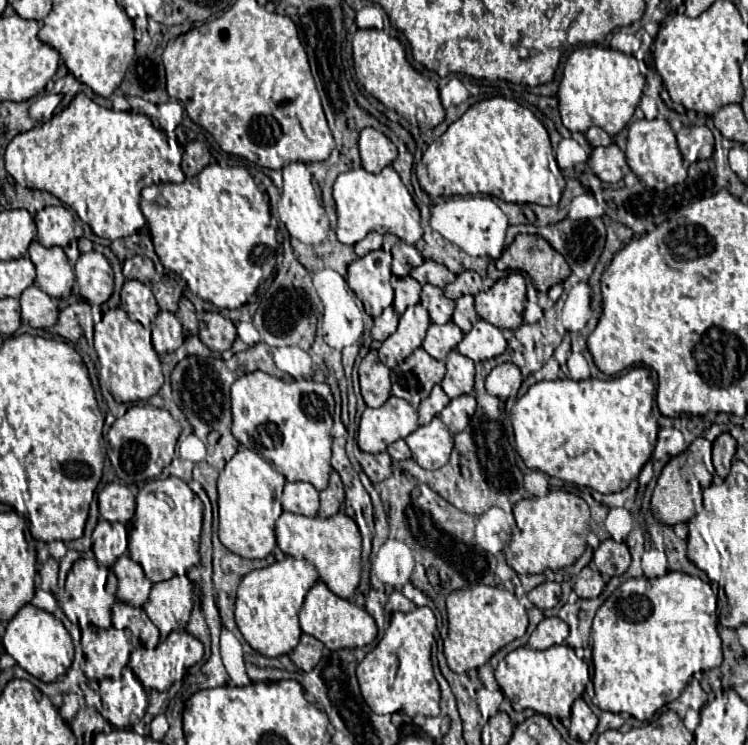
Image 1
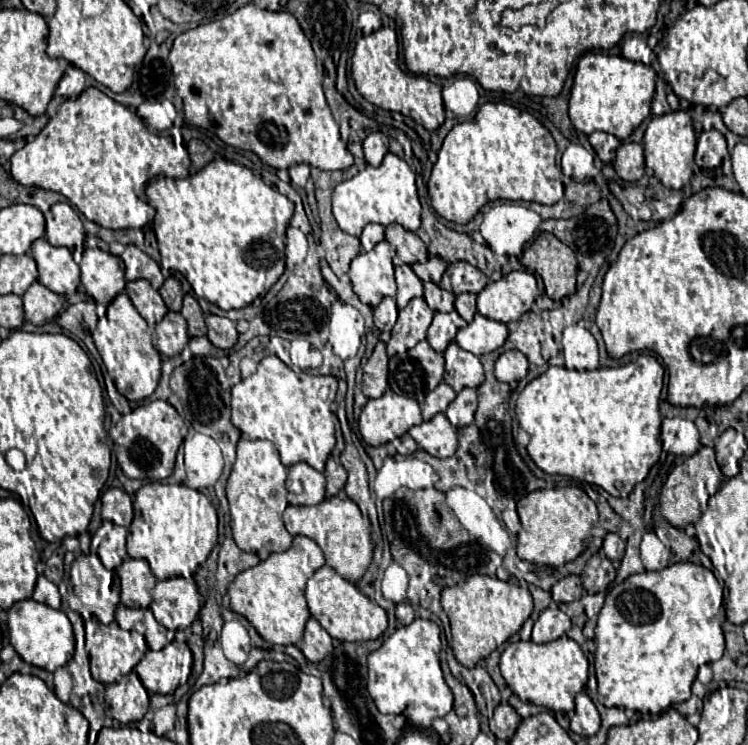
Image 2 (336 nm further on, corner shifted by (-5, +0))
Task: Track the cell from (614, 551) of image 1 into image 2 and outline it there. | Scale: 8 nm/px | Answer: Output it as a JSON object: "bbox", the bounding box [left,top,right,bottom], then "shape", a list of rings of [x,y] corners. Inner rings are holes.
{"bbox":[603,533,625,561],"shape":[[[607,533],[603,539],[603,551],[611,561],[619,561],[625,553],[625,541],[617,533]]]}

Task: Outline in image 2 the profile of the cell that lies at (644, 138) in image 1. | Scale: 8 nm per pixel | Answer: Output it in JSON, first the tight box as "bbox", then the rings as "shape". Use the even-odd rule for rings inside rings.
{"bbox":[643,111,697,190],"shape":[[[671,111],[661,117],[653,117],[643,139],[645,163],[655,177],[669,189],[680,190],[693,175],[697,134],[691,123],[691,115],[685,111]]]}

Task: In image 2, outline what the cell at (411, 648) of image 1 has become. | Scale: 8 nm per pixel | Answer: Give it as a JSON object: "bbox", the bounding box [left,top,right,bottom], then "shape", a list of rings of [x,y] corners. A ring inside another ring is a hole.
{"bbox":[367,617,453,727],"shape":[[[417,617],[411,625],[399,627],[385,643],[369,655],[367,691],[377,709],[389,715],[405,715],[417,727],[431,727],[433,719],[445,717],[453,709],[453,693],[443,679],[439,665],[441,631],[437,623]]]}

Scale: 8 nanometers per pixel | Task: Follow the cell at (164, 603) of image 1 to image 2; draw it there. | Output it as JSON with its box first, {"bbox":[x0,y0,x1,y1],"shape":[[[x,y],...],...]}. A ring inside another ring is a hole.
{"bbox":[149,577,201,629],"shape":[[[171,577],[157,581],[153,589],[153,603],[149,607],[155,619],[167,629],[187,629],[201,609],[201,595],[193,581]]]}

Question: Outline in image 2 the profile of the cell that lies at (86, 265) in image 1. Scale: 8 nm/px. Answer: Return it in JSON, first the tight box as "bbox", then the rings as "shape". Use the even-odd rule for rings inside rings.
{"bbox":[79,249,127,303],"shape":[[[85,249],[79,267],[81,284],[97,303],[111,303],[127,285],[125,265],[107,251]]]}

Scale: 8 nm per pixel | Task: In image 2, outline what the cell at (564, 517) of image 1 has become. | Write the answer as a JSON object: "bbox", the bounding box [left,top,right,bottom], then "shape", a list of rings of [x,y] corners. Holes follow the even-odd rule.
{"bbox":[517,485,599,567],"shape":[[[575,485],[561,489],[537,489],[517,501],[517,513],[529,535],[529,543],[521,543],[517,547],[519,557],[549,567],[561,567],[577,559],[587,549],[591,541],[591,527],[599,519],[596,503]]]}

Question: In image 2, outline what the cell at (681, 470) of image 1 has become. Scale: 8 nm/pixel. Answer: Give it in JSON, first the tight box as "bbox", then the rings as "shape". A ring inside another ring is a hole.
{"bbox":[659,446,723,529],"shape":[[[702,446],[697,453],[674,466],[669,479],[665,481],[659,497],[659,507],[663,517],[673,527],[679,527],[679,529],[683,529],[689,523],[695,523],[703,513],[701,507],[708,506],[709,498],[719,490],[723,478],[714,449]]]}

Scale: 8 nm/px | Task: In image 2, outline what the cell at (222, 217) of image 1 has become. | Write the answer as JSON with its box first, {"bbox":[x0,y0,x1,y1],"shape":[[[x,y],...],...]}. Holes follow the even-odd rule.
{"bbox":[147,159,293,311],"shape":[[[215,159],[199,173],[185,179],[157,177],[147,185],[149,205],[155,207],[153,229],[159,243],[161,267],[183,273],[197,297],[219,305],[223,311],[241,309],[265,295],[285,271],[285,231],[293,217],[293,203],[277,189],[265,185],[251,169]]]}

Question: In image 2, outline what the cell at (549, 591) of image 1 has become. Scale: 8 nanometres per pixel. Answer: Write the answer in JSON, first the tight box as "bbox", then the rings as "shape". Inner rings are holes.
{"bbox":[551,575,583,603],"shape":[[[567,575],[561,581],[557,581],[551,589],[553,601],[555,603],[569,603],[575,601],[583,595],[583,585],[581,585],[581,577],[579,575]]]}

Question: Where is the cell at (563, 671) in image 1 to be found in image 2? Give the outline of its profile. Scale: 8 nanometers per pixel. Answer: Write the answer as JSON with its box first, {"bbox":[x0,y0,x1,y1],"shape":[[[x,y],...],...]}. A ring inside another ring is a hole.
{"bbox":[499,635,587,713],"shape":[[[567,635],[543,645],[533,641],[511,643],[505,647],[499,659],[501,675],[523,703],[535,703],[563,713],[571,713],[575,709],[573,699],[585,689],[587,683],[587,665],[587,657],[583,655],[581,647]]]}

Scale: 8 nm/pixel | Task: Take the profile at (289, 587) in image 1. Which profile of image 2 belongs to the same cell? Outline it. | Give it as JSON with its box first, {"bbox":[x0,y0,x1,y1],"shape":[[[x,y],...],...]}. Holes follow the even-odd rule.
{"bbox":[227,535,325,645],"shape":[[[297,535],[287,551],[271,553],[265,561],[239,573],[231,581],[227,587],[231,609],[243,615],[265,641],[273,645],[293,645],[303,637],[303,629],[309,619],[305,583],[323,565],[325,557],[321,547],[305,535]]]}

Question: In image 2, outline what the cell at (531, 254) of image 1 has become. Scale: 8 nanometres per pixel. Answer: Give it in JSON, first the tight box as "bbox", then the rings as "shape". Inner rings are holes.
{"bbox":[521,233,577,299],"shape":[[[539,233],[521,255],[521,263],[541,275],[551,299],[563,299],[577,291],[575,253],[553,233]]]}

